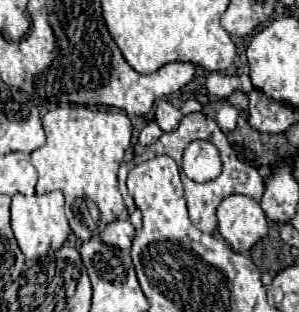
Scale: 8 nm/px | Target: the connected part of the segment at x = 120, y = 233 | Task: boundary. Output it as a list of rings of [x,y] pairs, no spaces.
[[[114,220],[110,222],[104,232],[100,234],[102,240],[110,246],[116,246],[116,248],[130,248],[132,240],[134,240],[134,226],[130,220]]]

